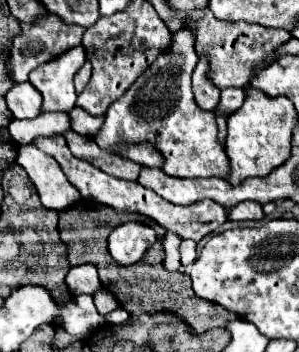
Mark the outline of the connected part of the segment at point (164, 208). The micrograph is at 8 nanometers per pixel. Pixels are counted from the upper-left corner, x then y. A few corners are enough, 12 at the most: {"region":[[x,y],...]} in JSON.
{"region":[[64,136],[34,138],[82,198],[144,214],[200,242],[226,222],[212,200],[170,204],[70,154]]}

